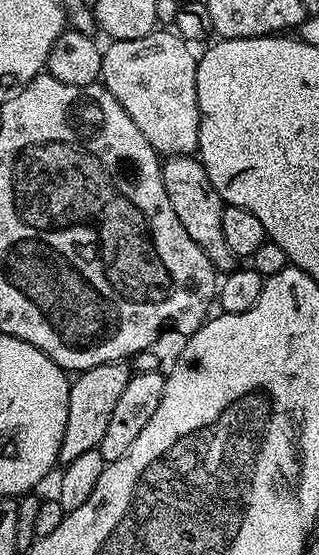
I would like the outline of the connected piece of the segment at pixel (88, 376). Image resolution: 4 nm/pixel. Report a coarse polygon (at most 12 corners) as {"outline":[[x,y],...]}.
{"outline":[[115,360],[68,386],[60,460],[99,449],[130,375]]}

